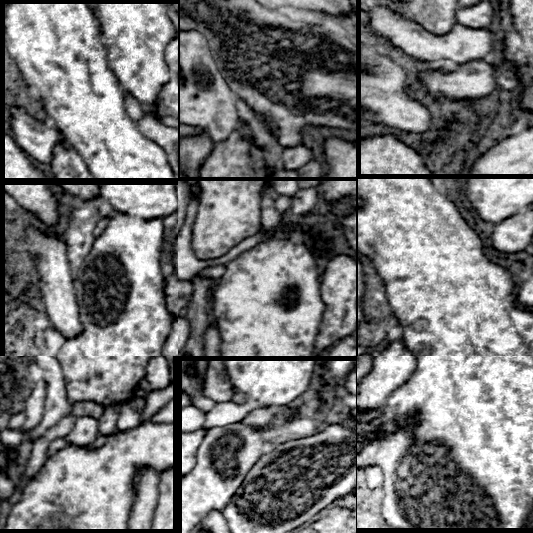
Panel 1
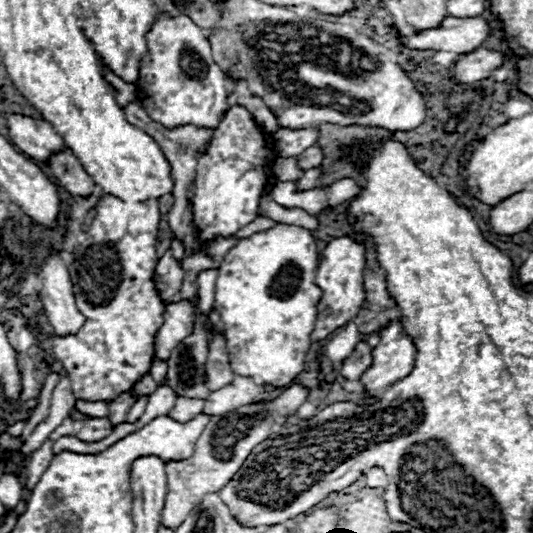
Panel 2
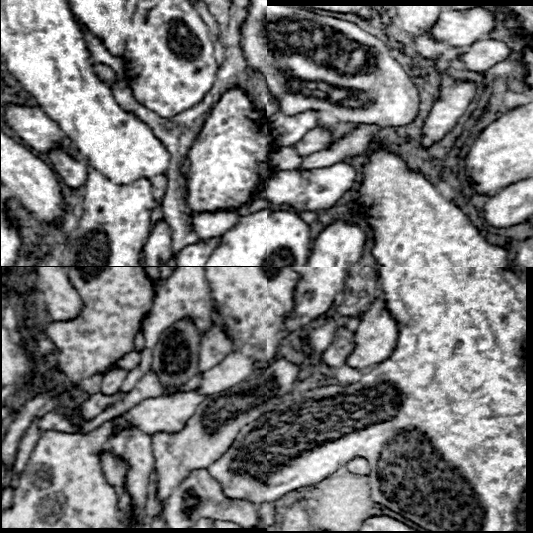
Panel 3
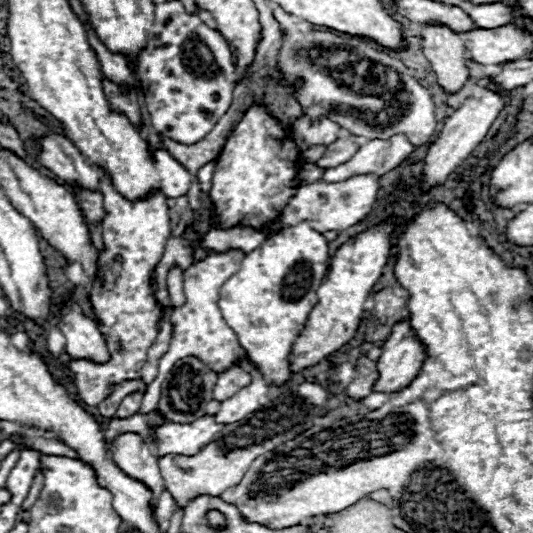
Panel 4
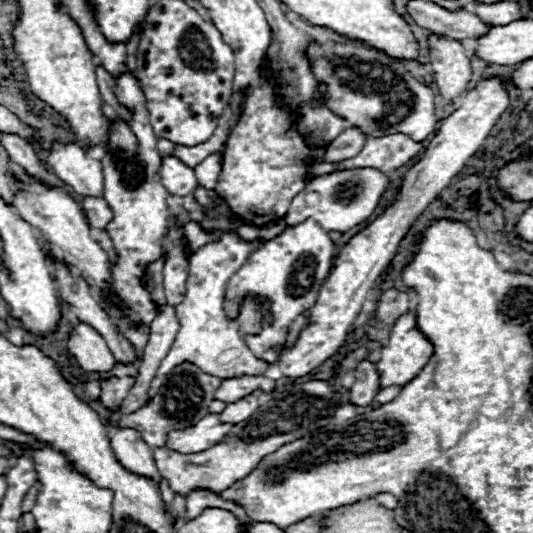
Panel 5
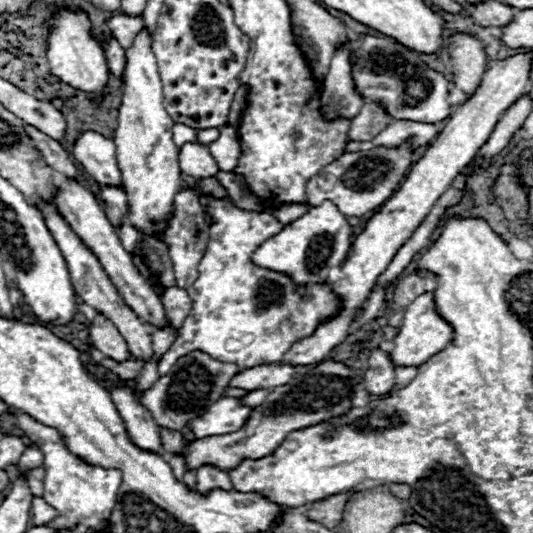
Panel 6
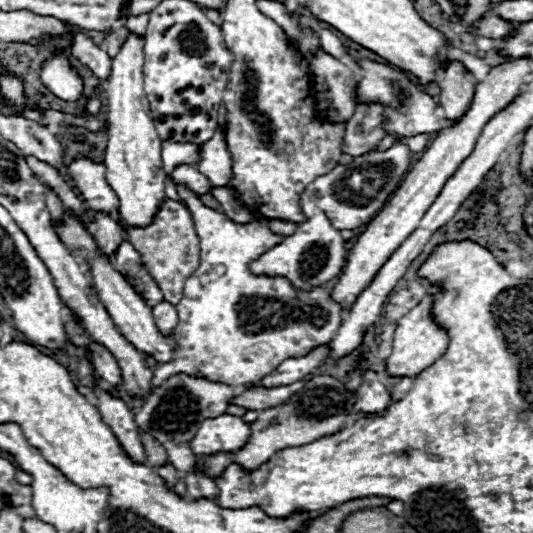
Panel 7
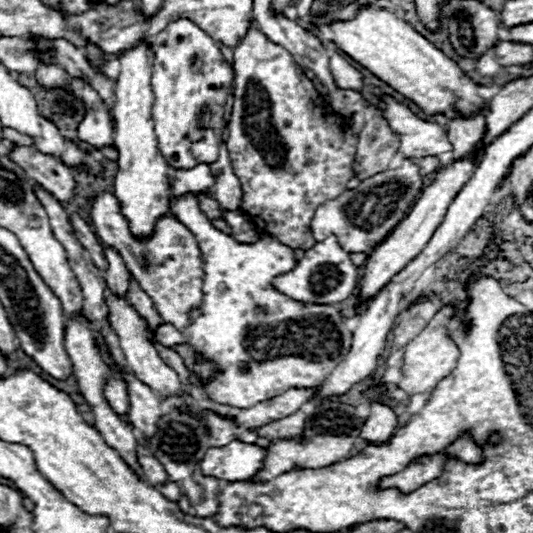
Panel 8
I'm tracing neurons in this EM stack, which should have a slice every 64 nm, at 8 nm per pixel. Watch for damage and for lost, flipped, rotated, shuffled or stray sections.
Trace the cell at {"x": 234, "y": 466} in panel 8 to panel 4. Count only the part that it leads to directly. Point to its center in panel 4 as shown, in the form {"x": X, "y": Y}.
{"x": 189, "y": 440}

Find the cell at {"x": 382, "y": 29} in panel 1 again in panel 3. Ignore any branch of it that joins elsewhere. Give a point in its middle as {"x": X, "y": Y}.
{"x": 458, "y": 29}

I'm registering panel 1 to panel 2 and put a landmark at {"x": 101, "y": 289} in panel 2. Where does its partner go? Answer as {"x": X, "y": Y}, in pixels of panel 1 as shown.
{"x": 108, "y": 302}

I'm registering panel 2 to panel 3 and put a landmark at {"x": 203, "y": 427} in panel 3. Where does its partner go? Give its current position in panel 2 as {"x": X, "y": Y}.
{"x": 214, "y": 448}

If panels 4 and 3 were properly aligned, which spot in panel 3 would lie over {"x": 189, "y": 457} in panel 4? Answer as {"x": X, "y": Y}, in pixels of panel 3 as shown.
{"x": 178, "y": 428}

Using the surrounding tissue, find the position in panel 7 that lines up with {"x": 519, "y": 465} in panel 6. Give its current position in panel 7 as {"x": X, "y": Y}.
{"x": 509, "y": 478}

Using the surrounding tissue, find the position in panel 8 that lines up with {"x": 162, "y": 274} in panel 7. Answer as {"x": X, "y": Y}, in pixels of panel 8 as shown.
{"x": 166, "y": 298}

